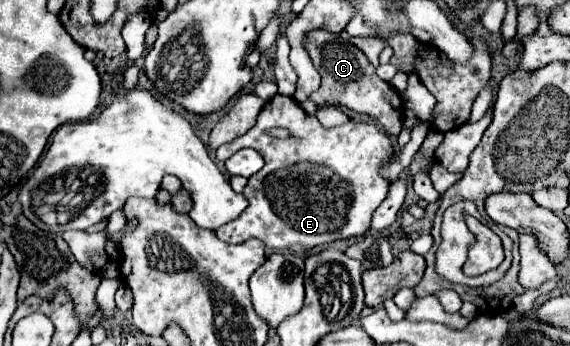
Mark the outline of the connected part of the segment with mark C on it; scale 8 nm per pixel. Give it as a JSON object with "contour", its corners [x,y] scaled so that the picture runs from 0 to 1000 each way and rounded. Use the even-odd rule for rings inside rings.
{"contour":[[[572,84],[547,90],[537,107],[537,142],[547,165],[551,194],[565,223],[561,257],[547,269],[544,286],[554,303],[589,303],[589,309],[611,309],[628,327],[642,327],[649,338],[660,338],[674,379],[681,390],[698,390],[705,373],[705,303],[709,292],[702,275],[660,217],[660,199],[649,188],[649,176],[607,113],[596,113],[596,101],[582,101]]]}

